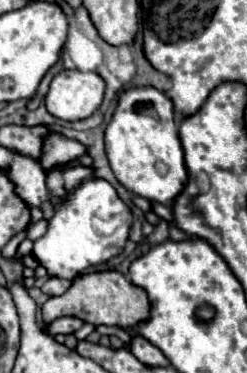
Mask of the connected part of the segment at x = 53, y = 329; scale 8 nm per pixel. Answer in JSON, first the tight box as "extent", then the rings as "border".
{"extent":[45,318,81,336],"border":[[[57,318],[57,320],[53,320],[51,324],[47,324],[45,332],[47,332],[49,336],[57,336],[57,334],[67,336],[67,334],[73,334],[73,332],[79,330],[79,328],[81,328],[81,320],[79,320],[79,318]]]}

